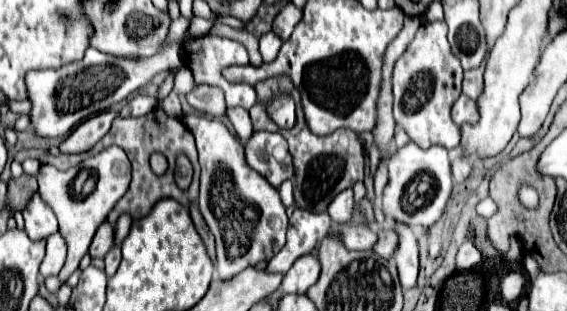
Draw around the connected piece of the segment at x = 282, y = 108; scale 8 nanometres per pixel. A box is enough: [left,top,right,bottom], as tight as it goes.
[269,95,295,129]

